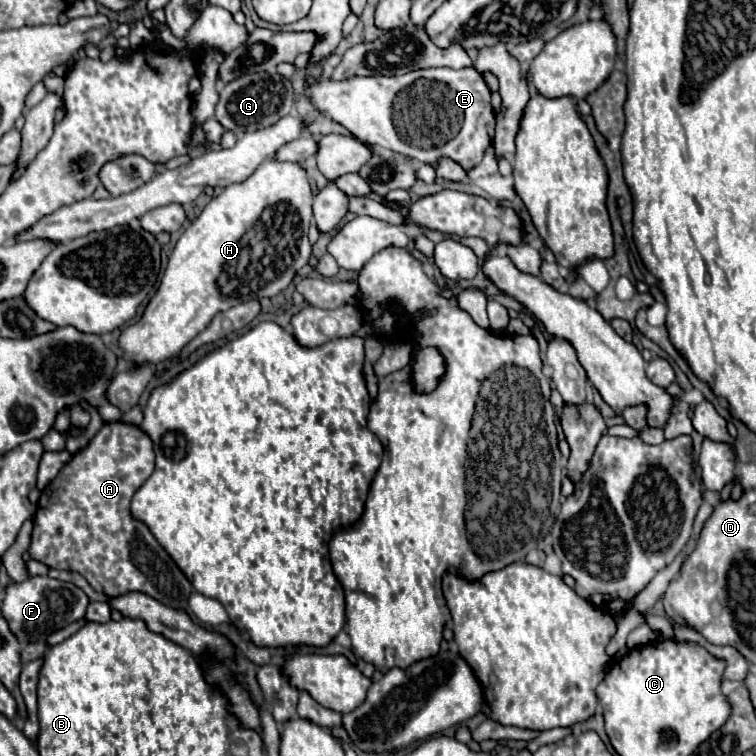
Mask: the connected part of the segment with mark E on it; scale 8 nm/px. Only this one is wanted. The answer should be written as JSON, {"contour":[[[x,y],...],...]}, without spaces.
{"contour":[[[424,68],[402,76],[366,76],[348,80],[324,80],[308,86],[308,96],[320,112],[326,112],[348,128],[358,140],[366,144],[376,144],[386,150],[410,156],[418,162],[438,166],[440,158],[450,158],[458,162],[464,170],[472,170],[480,164],[486,150],[494,142],[494,108],[490,104],[490,90],[476,68]]]}

